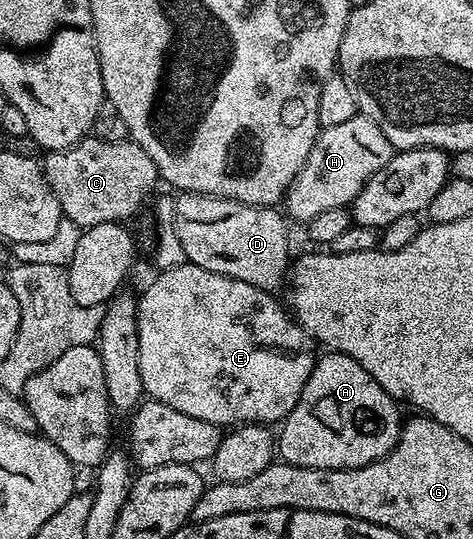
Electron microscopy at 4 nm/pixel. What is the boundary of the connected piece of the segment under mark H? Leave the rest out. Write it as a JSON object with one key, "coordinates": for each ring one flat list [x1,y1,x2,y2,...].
{"coordinates":[[357,114,349,118,349,122,341,122,341,126,329,126,322,129,315,140,313,150,309,150,309,158,305,158,305,166,295,175,295,180,287,187,285,212,292,221,308,222,334,207,346,208,354,202,361,186,393,154,389,138,381,134,381,126,368,116]]}

